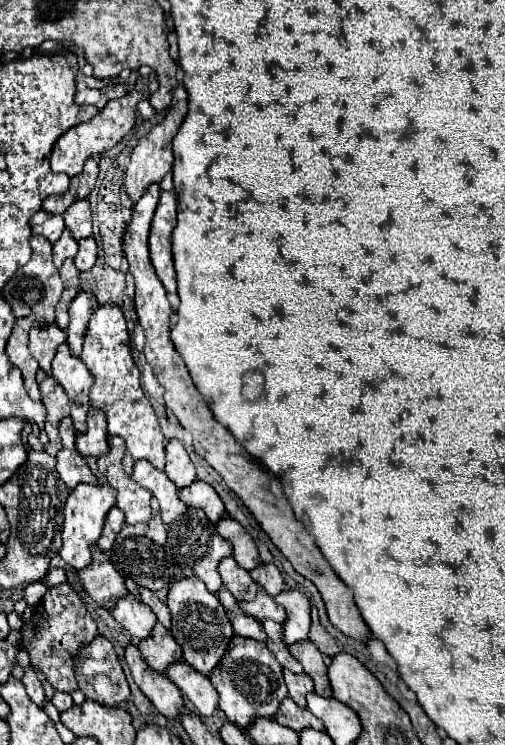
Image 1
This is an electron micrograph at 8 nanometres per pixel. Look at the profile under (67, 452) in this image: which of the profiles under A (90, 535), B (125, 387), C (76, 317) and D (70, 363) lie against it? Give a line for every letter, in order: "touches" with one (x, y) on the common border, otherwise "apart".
A: touches (84, 482)
B: apart
C: apart
D: touches (73, 425)

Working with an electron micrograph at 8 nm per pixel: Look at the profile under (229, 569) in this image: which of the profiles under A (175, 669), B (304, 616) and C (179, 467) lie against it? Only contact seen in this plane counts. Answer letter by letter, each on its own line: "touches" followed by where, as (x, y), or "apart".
A: apart
B: apart
C: apart

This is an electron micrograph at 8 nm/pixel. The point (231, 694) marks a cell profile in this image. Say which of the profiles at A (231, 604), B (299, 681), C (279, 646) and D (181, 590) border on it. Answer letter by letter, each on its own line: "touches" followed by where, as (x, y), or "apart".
A: touches (250, 638)
B: touches (285, 683)
C: touches (274, 655)
D: touches (222, 656)

